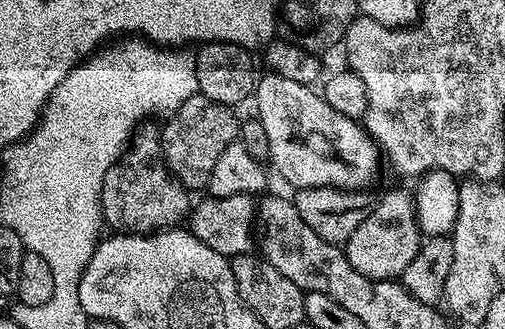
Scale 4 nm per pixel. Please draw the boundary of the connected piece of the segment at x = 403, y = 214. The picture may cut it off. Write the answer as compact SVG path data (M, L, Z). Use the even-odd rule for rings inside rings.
M390 189L382 198L379 196L375 200L364 223L360 223L360 227L356 227L356 231L352 231L352 235L344 242L344 252L348 263L352 263L352 267L356 267L356 271L360 271L360 275L373 281L392 281L401 278L404 267L408 267L408 263L412 263L423 240L424 234L418 227L418 219L414 212L413 196L409 192L406 194L402 189Z

